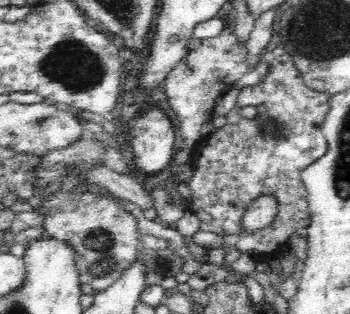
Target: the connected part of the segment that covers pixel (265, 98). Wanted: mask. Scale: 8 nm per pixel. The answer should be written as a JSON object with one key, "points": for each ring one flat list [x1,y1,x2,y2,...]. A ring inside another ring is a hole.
{"points":[[285,52,283,55,270,59,267,77,255,87,240,89,235,108,225,116,226,125,217,128,212,135,202,140,201,145,195,147,195,171,185,181,185,185,191,189,191,200,187,202,188,211,199,218,199,230,211,231,222,236,238,235,236,249,240,253,252,256,277,252,293,233,303,233,311,223,311,212,302,173,329,151,322,123,330,111,330,99,331,95,317,93,303,83,303,78,289,53],[247,105,252,105,257,110,257,115,252,120,243,119,239,115,239,111],[263,195,274,197,278,207,277,213,265,227,249,232,243,226,241,219,245,217,247,209]]}

